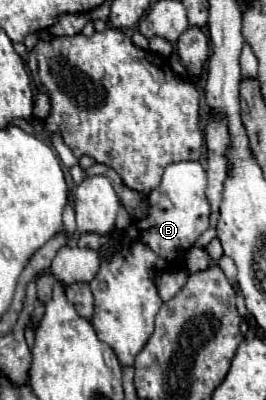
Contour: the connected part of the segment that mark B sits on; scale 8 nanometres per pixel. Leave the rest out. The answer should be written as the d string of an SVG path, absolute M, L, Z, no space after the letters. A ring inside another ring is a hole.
M174 162L166 166L162 184L148 194L150 202L150 214L136 224L132 224L126 230L128 240L122 242L122 252L114 254L110 260L102 262L96 278L90 282L90 290L94 294L94 318L92 326L98 334L100 342L106 342L114 354L118 356L118 362L122 366L132 366L136 354L142 350L142 346L148 342L150 334L154 332L154 316L158 314L162 306L162 298L156 292L156 286L152 282L152 266L170 266L170 264L182 264L184 254L192 248L192 244L198 240L198 236L208 230L208 216L210 216L210 204L206 200L206 170L200 162Z

